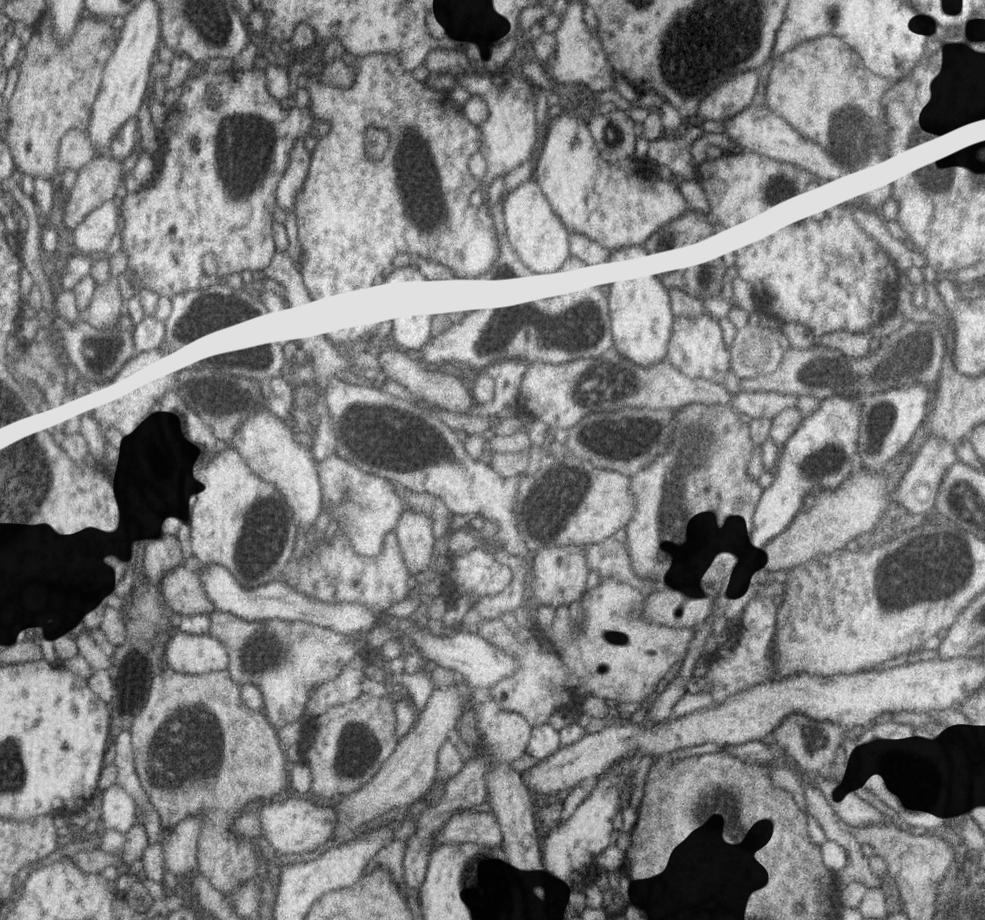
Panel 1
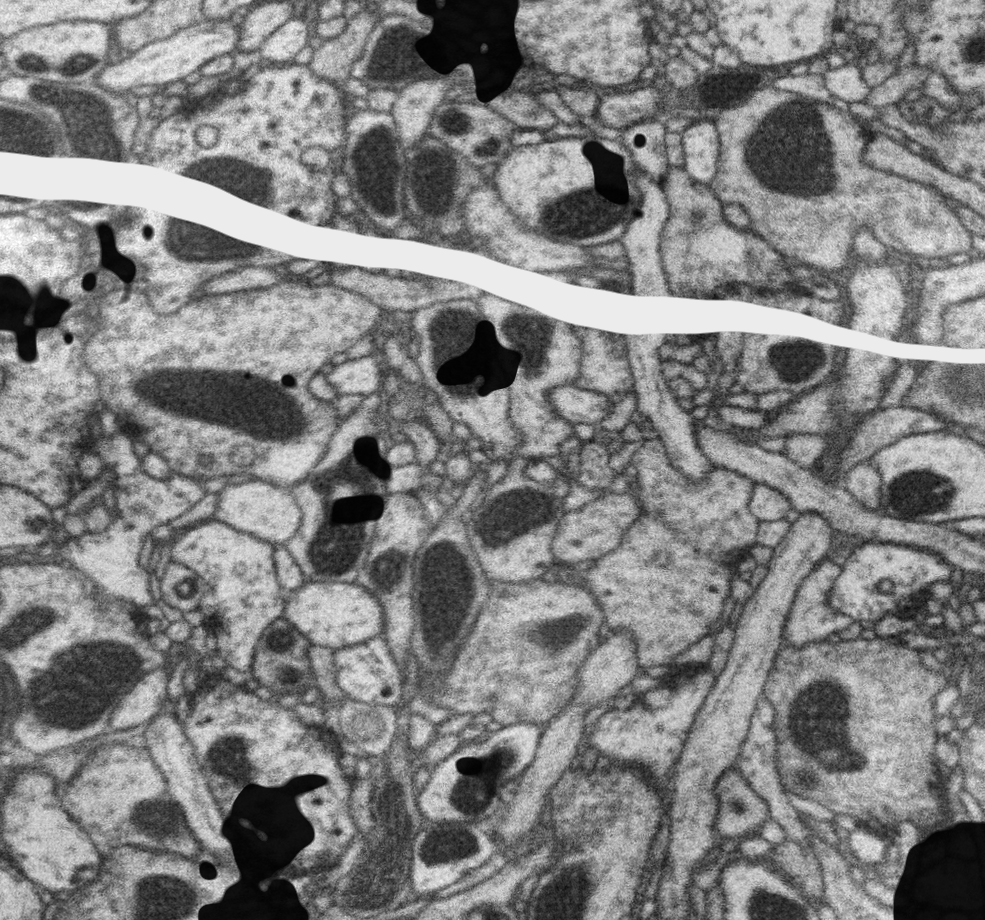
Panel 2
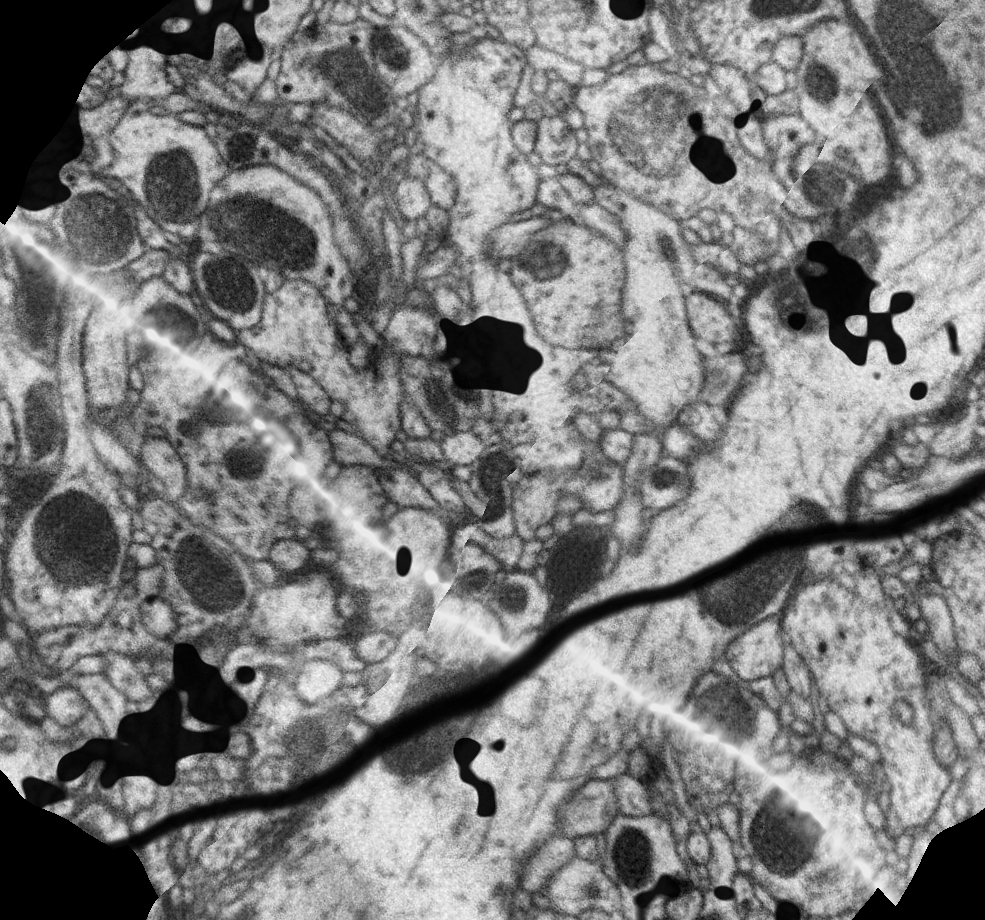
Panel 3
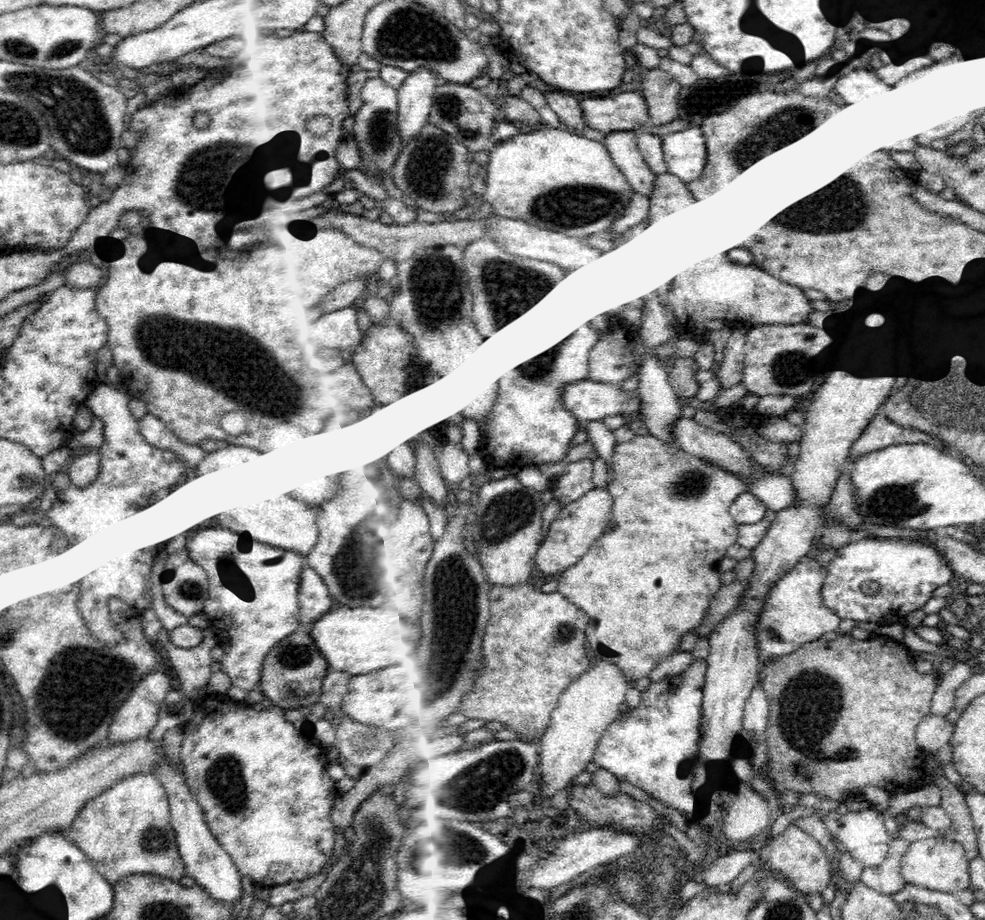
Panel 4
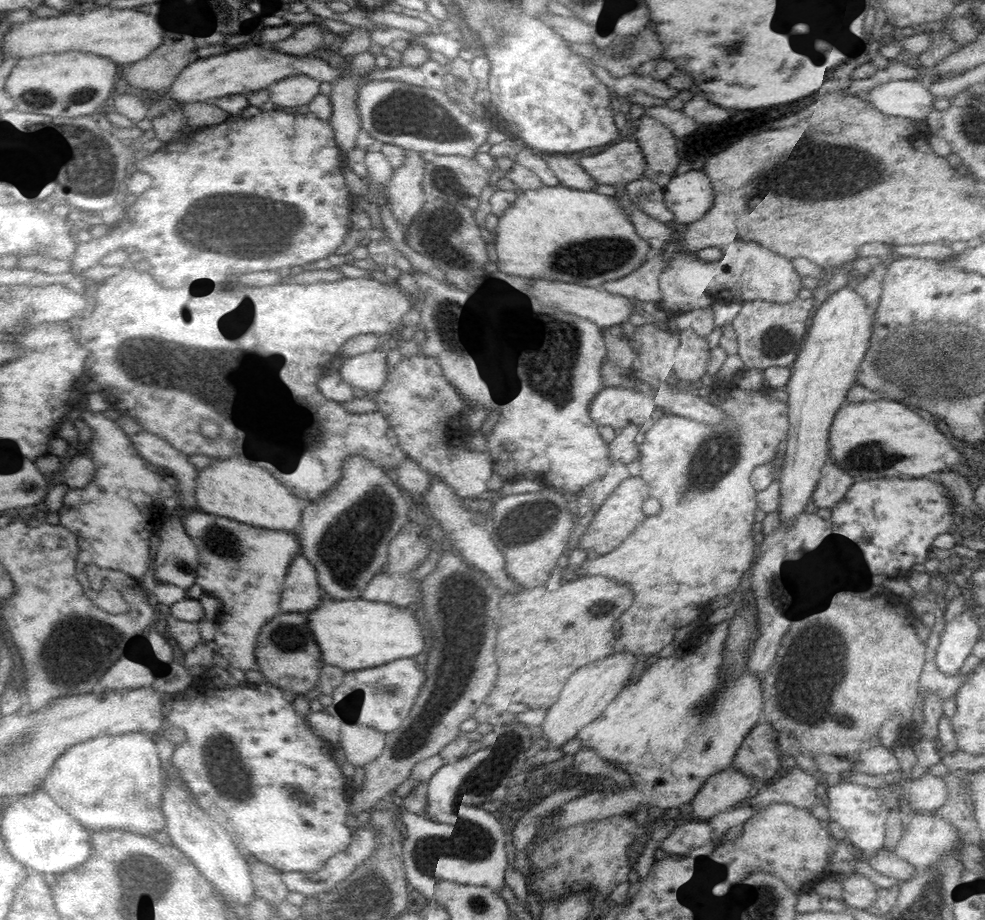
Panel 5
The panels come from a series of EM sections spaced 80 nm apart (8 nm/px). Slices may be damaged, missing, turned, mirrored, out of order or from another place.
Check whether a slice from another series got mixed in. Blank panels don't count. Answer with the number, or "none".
3

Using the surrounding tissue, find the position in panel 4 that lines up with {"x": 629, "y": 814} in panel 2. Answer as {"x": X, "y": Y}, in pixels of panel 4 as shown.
{"x": 655, "y": 821}

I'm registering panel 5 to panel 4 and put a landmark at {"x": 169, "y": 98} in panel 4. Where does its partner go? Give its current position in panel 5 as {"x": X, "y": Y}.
{"x": 173, "y": 147}

